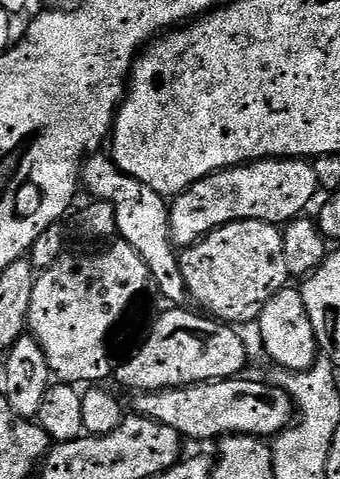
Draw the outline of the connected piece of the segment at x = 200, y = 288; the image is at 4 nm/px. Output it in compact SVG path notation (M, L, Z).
M237 220L212 230L205 238L197 240L192 247L181 249L178 261L182 277L186 280L189 299L191 301L194 299L199 304L197 307L203 313L231 326L246 324L249 320L257 321L268 298L272 298L272 294L287 287L288 281L291 279L288 265L284 262L282 234L283 229L276 224L256 222L255 220Z

